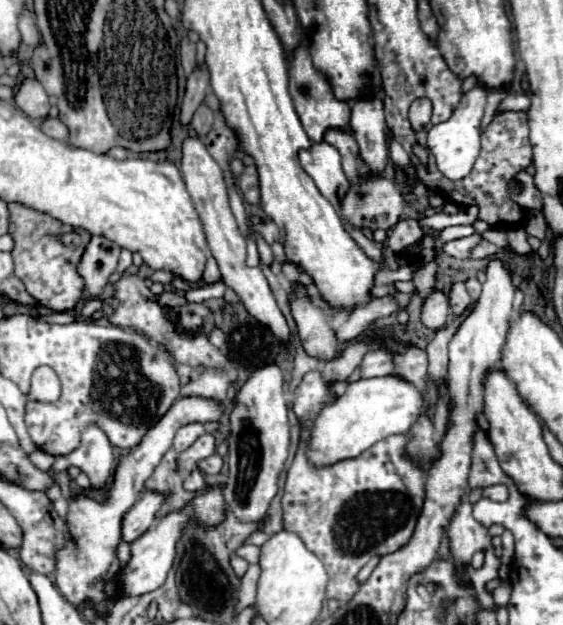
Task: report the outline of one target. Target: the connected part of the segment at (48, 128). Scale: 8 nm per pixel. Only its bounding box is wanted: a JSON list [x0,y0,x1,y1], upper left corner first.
[41,119,69,141]

